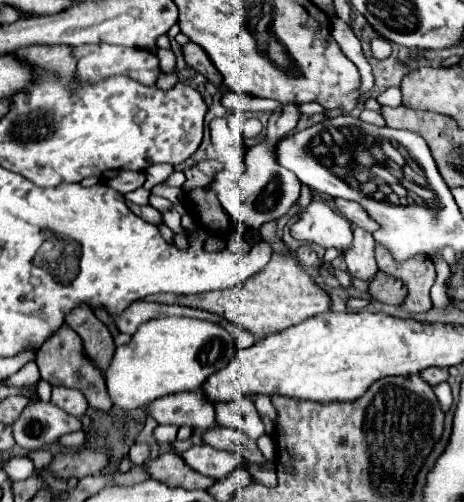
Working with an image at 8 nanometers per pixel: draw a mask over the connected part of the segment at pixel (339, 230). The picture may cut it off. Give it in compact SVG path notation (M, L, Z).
M314 200L292 226L292 236L300 242L314 242L324 250L336 248L340 254L352 244L350 222L322 200Z

